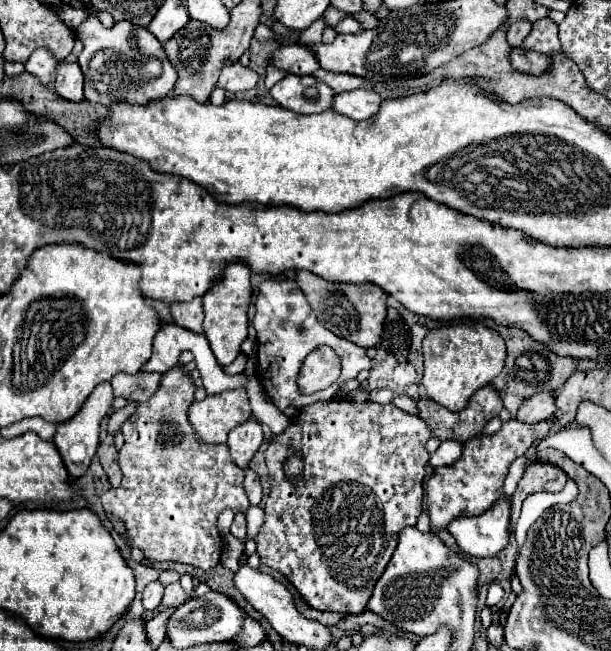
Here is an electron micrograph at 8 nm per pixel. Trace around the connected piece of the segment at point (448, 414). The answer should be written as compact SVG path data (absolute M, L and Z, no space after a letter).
M491 385L479 389L471 399L469 403L461 409L461 411L451 411L435 401L431 401L429 397L419 397L417 401L417 411L419 411L419 417L429 425L431 429L431 435L445 441L445 439L453 439L453 441L459 441L459 443L465 443L467 439L479 435L483 431L483 427L487 425L487 421L491 421L493 417L499 415L499 411L503 409L503 401L499 397L499 391L493 389Z

